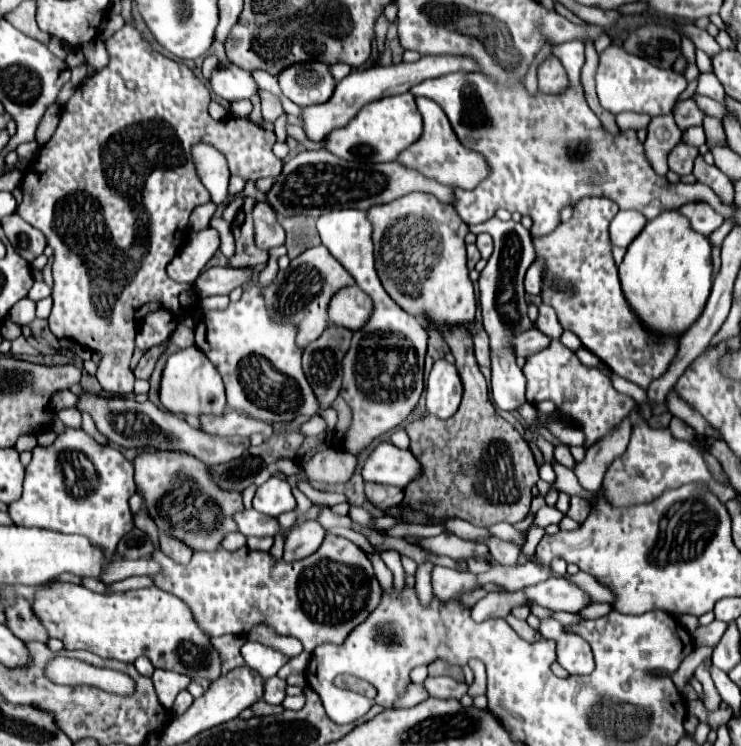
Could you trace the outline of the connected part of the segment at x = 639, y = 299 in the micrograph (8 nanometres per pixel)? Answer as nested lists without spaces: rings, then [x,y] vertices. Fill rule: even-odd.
[[[678,211],[660,213],[648,221],[638,237],[628,245],[624,261],[618,267],[622,293],[634,315],[658,337],[686,333],[700,317],[712,287],[712,259],[708,237],[696,233],[690,221]]]

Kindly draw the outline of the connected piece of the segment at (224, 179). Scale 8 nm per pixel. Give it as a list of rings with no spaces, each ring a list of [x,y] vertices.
[[[196,143],[192,155],[198,177],[202,185],[210,191],[212,201],[224,201],[228,197],[228,179],[230,179],[226,157],[222,157],[222,153],[218,153],[212,145],[208,147],[206,143]]]

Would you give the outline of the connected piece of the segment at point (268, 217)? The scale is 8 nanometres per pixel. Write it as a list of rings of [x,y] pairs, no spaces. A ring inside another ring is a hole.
[[[258,201],[254,205],[252,215],[254,215],[254,243],[260,249],[284,245],[284,229],[268,203]]]

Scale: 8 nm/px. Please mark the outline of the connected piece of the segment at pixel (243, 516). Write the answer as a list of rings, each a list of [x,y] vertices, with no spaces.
[[[248,509],[248,511],[240,511],[234,515],[234,521],[238,523],[238,531],[248,535],[256,535],[256,537],[274,537],[276,533],[280,533],[280,523],[276,517],[258,513],[256,509]]]

